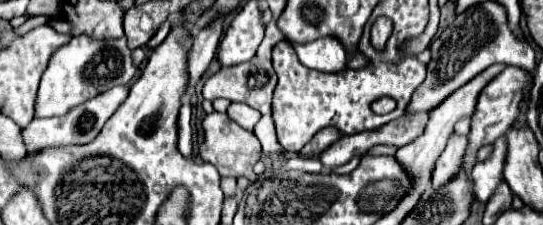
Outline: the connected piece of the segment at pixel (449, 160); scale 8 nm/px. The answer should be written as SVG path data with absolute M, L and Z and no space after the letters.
M452 134L452 138L448 138L448 146L444 148L444 154L440 154L434 172L432 172L432 184L434 188L444 186L446 182L450 182L454 178L454 174L460 170L462 164L462 156L466 152L466 136L460 134Z

